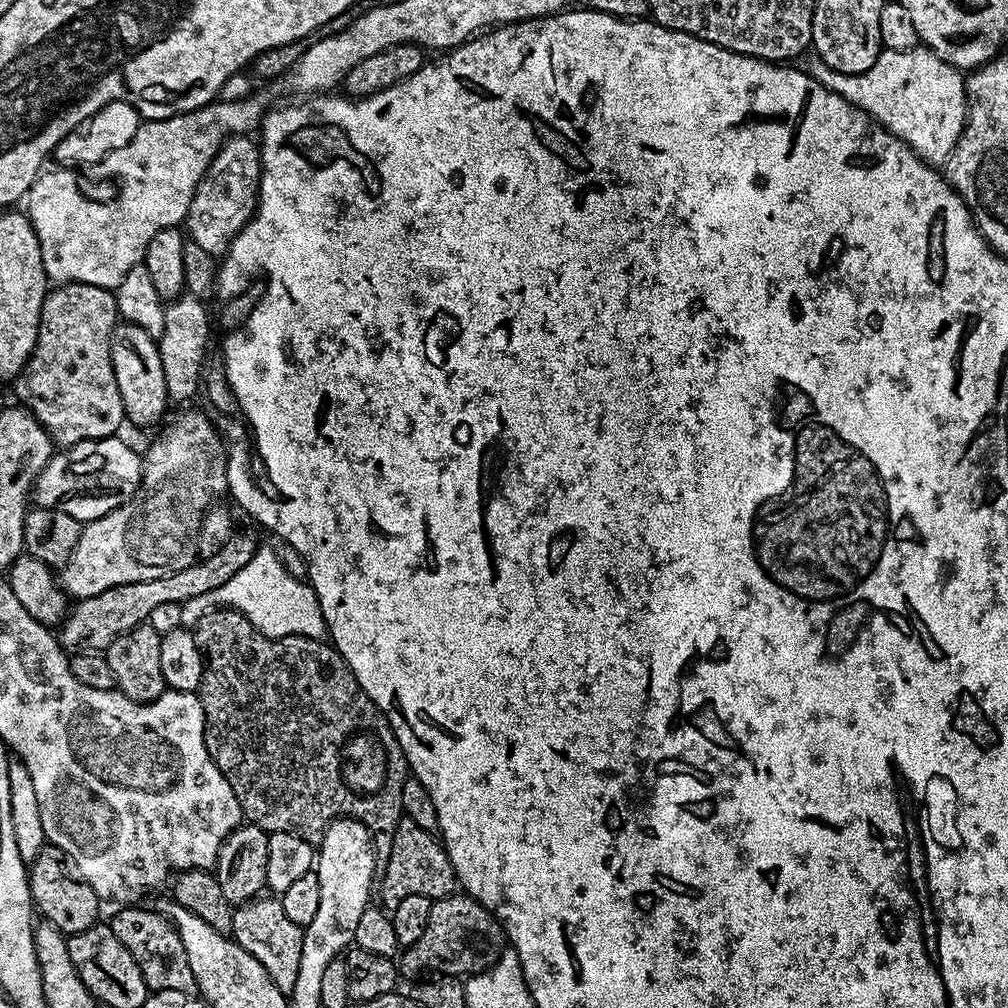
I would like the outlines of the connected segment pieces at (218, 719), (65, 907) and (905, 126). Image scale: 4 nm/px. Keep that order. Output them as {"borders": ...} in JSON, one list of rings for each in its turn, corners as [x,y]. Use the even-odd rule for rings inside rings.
{"borders":[[[[213,608],[205,611],[204,616],[194,625],[196,641],[204,654],[204,677],[198,693],[204,707],[204,741],[208,747],[210,758],[222,770],[226,782],[234,790],[240,803],[243,819],[249,824],[256,824],[263,832],[294,832],[309,834],[317,828],[323,830],[335,818],[359,818],[367,826],[369,832],[391,834],[402,819],[402,786],[410,779],[408,760],[404,757],[398,738],[388,725],[386,717],[380,713],[378,706],[363,692],[339,652],[331,643],[315,640],[305,636],[284,635],[280,640],[274,640],[259,632],[241,612],[233,608]]],[[[46,846],[38,854],[38,858],[34,858],[34,862],[27,869],[27,874],[35,911],[39,915],[41,912],[44,915],[41,917],[65,936],[82,934],[82,930],[90,930],[101,919],[100,896],[94,894],[94,890],[83,878],[70,871],[69,858],[61,848]]],[[[923,46],[910,50],[881,51],[878,62],[857,76],[843,76],[823,66],[814,75],[831,92],[858,105],[887,132],[906,141],[926,163],[943,166],[954,150],[968,119],[968,96],[964,93],[965,73]]]]}

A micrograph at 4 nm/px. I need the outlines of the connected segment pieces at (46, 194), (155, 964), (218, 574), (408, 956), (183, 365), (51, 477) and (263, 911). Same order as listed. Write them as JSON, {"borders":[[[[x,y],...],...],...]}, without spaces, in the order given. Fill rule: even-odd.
{"borders":[[[[253,94],[234,102],[217,99],[198,110],[170,118],[144,120],[134,134],[135,144],[130,146],[128,152],[124,151],[124,170],[120,172],[124,172],[126,180],[117,206],[105,205],[101,199],[93,199],[86,194],[81,177],[71,167],[56,166],[53,172],[41,171],[26,197],[26,215],[32,229],[38,234],[38,246],[42,246],[42,262],[49,281],[56,286],[89,284],[113,290],[117,288],[130,269],[143,261],[146,246],[150,246],[150,238],[154,238],[158,230],[175,228],[187,221],[194,192],[198,190],[198,184],[202,182],[210,162],[218,154],[224,141],[229,136],[255,133],[269,104],[266,97]]],[[[140,906],[121,907],[120,913],[110,920],[110,926],[118,942],[122,942],[122,946],[130,950],[134,962],[138,962],[148,989],[152,992],[182,990],[195,993],[197,986],[194,974],[190,974],[190,962],[186,962],[186,950],[182,950],[182,938],[178,938],[176,927],[163,911],[151,912],[148,908],[136,907]]],[[[248,532],[234,534],[226,546],[209,551],[205,560],[190,562],[182,570],[174,574],[166,574],[162,578],[154,578],[146,582],[130,582],[122,586],[114,586],[102,590],[102,594],[94,594],[90,598],[81,600],[71,605],[70,611],[64,617],[58,628],[60,647],[65,652],[98,652],[103,653],[116,636],[124,635],[127,631],[134,630],[138,625],[145,623],[150,614],[154,614],[158,606],[167,604],[187,605],[195,602],[202,594],[210,594],[210,590],[218,590],[246,562],[250,562],[253,552],[258,547],[257,541],[252,541]]],[[[453,894],[432,901],[430,918],[426,921],[422,938],[403,949],[398,968],[403,975],[405,972],[408,976],[419,977],[419,972],[424,971],[424,974],[467,978],[491,968],[505,948],[504,930],[495,915],[481,906],[473,896]]],[[[181,294],[164,309],[164,329],[158,337],[158,343],[162,358],[162,374],[166,374],[169,401],[188,400],[200,388],[200,371],[204,368],[204,347],[208,344],[208,306],[197,296]]],[[[107,436],[107,438],[104,440],[87,440],[81,444],[73,444],[72,447],[67,450],[57,451],[55,455],[53,455],[52,459],[48,461],[48,465],[46,465],[44,469],[41,470],[38,479],[36,479],[34,485],[34,500],[36,500],[35,503],[41,508],[55,508],[59,506],[63,512],[70,514],[75,520],[81,522],[102,518],[107,514],[107,512],[113,512],[115,508],[121,508],[122,505],[128,503],[128,501],[131,500],[133,496],[139,493],[142,487],[142,456],[139,451],[136,453],[126,441],[120,439],[121,438],[117,438],[116,436]]],[[[257,898],[247,901],[233,911],[232,931],[233,940],[242,946],[270,974],[270,978],[285,993],[291,993],[294,982],[298,982],[298,966],[302,962],[302,942],[304,941],[304,928],[290,922],[286,910],[282,910],[279,899],[264,900]]]]}

